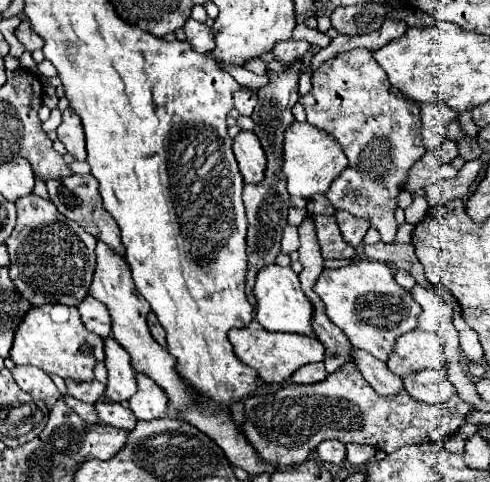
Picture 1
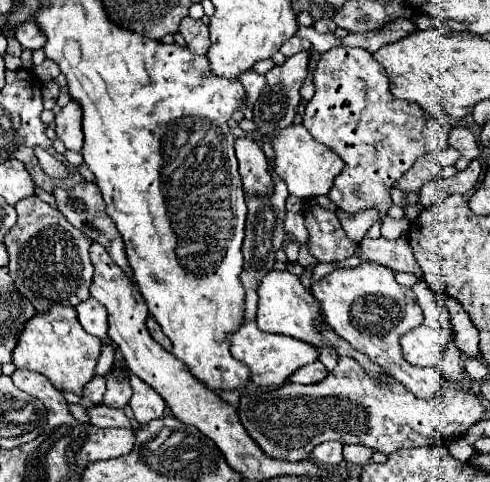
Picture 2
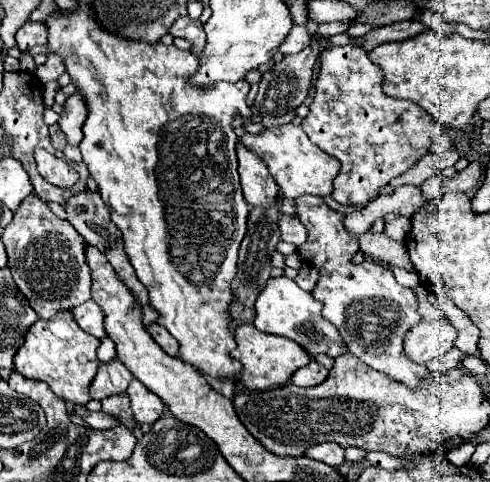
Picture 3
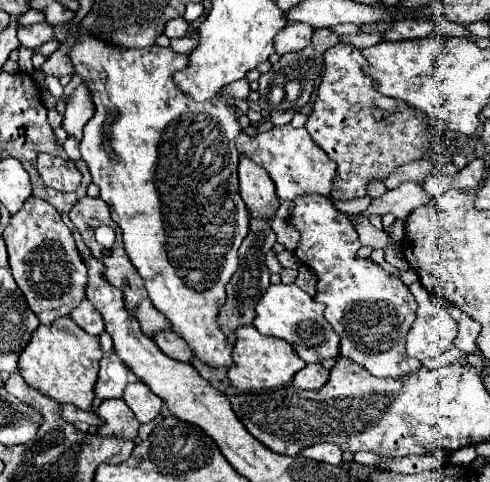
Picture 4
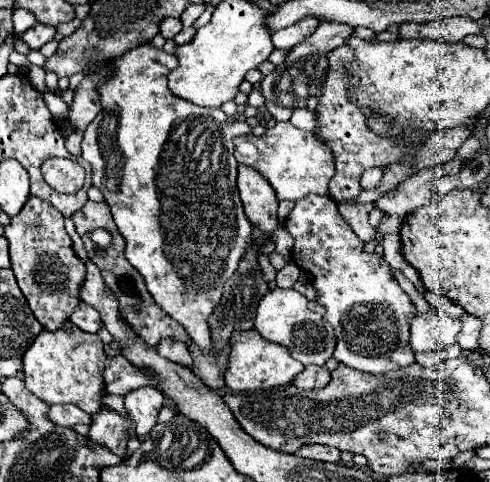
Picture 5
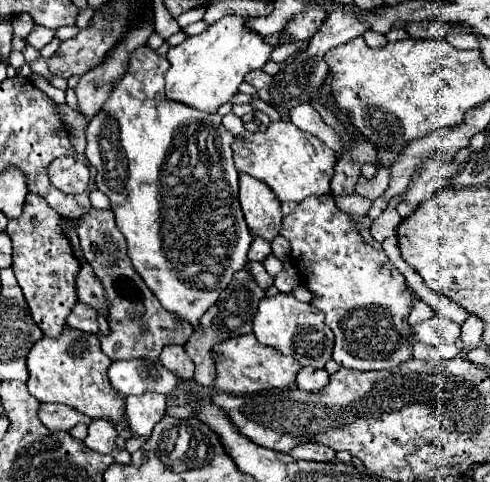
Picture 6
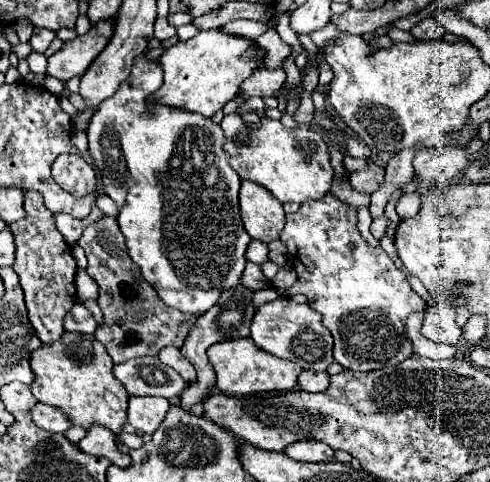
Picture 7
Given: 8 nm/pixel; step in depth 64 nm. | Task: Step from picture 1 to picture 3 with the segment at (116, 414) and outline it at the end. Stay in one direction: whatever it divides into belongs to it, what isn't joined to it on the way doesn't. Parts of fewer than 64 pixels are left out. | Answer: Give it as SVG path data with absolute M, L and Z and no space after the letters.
M74 406L72 408L74 414L78 414L90 428L94 430L108 430L108 428L114 428L118 426L118 420L114 416L108 416L104 414L102 410L100 412L90 412L88 408L82 408L82 406Z

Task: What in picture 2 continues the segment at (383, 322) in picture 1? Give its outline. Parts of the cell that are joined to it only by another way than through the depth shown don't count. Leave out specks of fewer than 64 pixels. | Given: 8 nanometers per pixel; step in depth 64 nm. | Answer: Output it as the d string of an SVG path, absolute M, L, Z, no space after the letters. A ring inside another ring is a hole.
M362 262L356 268L338 268L318 280L310 292L322 306L322 316L332 330L348 340L358 352L366 354L370 362L382 366L392 378L402 382L412 394L430 400L440 388L438 370L414 370L402 356L400 338L416 328L424 316L416 304L416 294L412 288L404 288L394 280L394 272L376 262ZM354 310L354 324L352 324Z

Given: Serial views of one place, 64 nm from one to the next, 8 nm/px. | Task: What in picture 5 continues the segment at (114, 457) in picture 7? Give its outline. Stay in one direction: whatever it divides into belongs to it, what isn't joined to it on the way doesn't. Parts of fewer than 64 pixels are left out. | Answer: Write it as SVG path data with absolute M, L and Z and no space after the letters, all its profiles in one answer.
M102 408L98 414L92 416L92 424L88 432L88 440L92 444L108 448L110 452L126 460L128 458L128 452L126 452L128 438L134 438L134 424L128 416L122 416L120 412L112 408Z

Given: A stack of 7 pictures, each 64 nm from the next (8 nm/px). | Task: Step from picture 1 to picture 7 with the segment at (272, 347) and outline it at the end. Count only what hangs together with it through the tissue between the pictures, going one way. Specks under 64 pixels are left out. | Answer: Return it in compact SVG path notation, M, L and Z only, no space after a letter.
M252 338L224 340L208 348L210 364L216 372L216 388L228 396L248 396L256 392L274 392L274 390L292 390L298 386L298 374L302 368L288 360L276 360L270 352L256 348Z

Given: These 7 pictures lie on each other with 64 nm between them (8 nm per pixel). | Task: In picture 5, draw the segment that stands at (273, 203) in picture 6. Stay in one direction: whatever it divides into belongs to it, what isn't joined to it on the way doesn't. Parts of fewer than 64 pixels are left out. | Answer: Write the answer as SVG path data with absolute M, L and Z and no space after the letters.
M250 166L238 168L238 190L240 200L244 204L246 218L252 226L260 228L266 236L272 236L272 232L278 228L278 198L276 192L272 192L272 186L260 178L258 172L254 172Z

